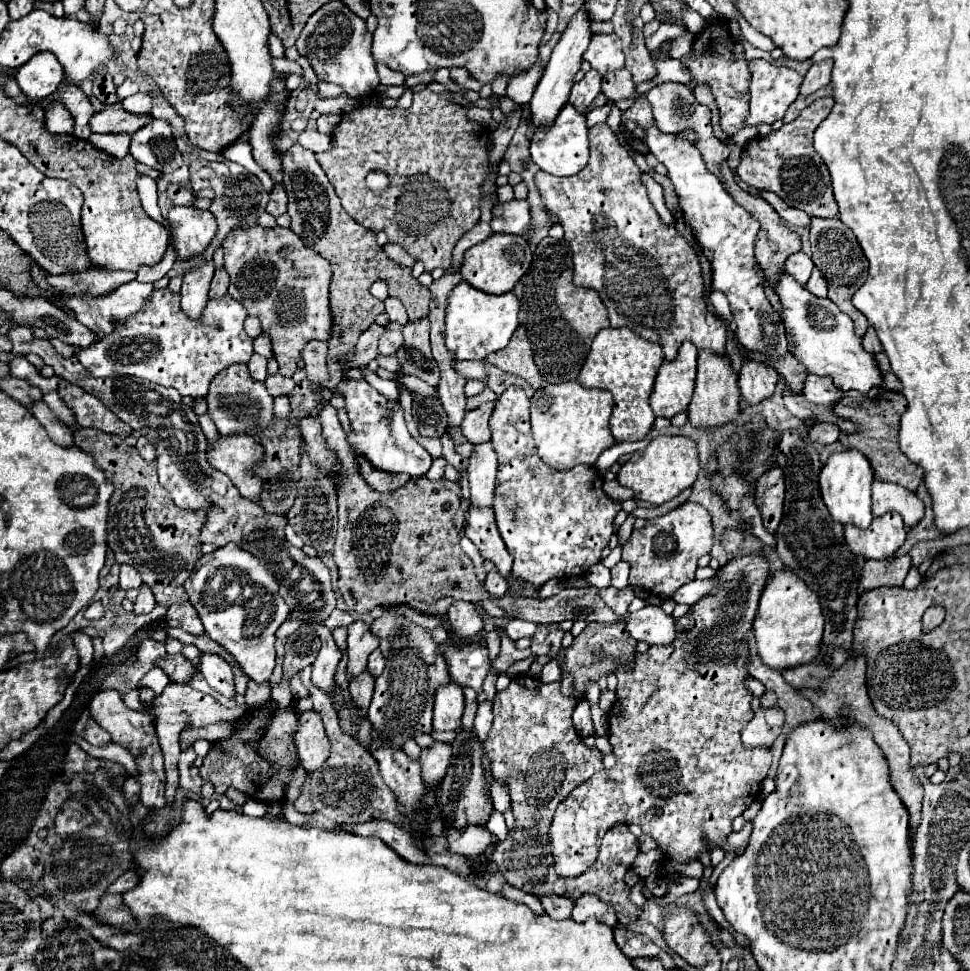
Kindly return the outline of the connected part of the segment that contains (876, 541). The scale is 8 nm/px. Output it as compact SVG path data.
M891 511L883 517L875 517L867 529L859 529L851 523L845 525L845 541L849 549L867 559L889 559L903 545L907 529L899 513Z

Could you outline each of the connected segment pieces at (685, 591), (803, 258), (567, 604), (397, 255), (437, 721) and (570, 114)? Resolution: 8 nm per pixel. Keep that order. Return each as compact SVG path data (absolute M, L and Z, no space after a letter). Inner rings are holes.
M715 577L703 579L703 581L693 579L691 583L687 583L687 585L683 585L681 589L677 589L671 599L673 599L675 603L693 605L693 603L697 603L697 599L701 599L701 595L707 595L715 585L717 585L717 579L715 579Z
M801 251L795 253L795 255L791 255L791 257L785 261L785 271L789 271L789 275L791 275L797 283L801 283L801 285L807 283L809 275L811 275L811 269L813 269L811 257L805 255L805 253L801 253Z
M585 587L585 589L563 589L559 595L549 597L549 599L513 599L513 597L501 597L501 599L493 599L501 609L509 611L509 613L519 613L521 619L525 621L533 621L533 623L561 623L561 621L601 621L601 623L609 623L609 621L617 621L617 615L613 615L613 611L609 611L609 607L601 601L599 597L599 589L597 587Z
M387 243L383 246L383 249L390 259L393 259L402 267L412 268L416 262L411 255L397 244Z
M457 683L439 685L433 707L433 727L439 731L459 731L463 715L463 689Z
M565 105L549 129L539 129L533 135L531 157L539 165L539 169L545 173L559 175L559 177L577 175L589 161L589 141L587 141L585 115L577 113L573 109L573 105Z

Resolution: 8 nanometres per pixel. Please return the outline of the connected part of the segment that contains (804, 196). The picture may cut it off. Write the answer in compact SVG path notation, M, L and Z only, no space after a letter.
M833 97L817 99L795 121L783 125L779 131L771 131L765 137L751 139L743 147L737 175L755 189L767 189L777 193L785 203L805 211L809 217L837 217L839 211L833 197L827 165L813 149L813 133L817 125L829 115L833 105Z

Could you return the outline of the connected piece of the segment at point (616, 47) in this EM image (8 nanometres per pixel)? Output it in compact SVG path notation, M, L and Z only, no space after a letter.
M593 33L587 51L583 53L583 59L591 63L593 69L597 69L601 75L607 75L609 71L619 71L621 65L625 65L623 51L621 51L621 39L611 35Z

